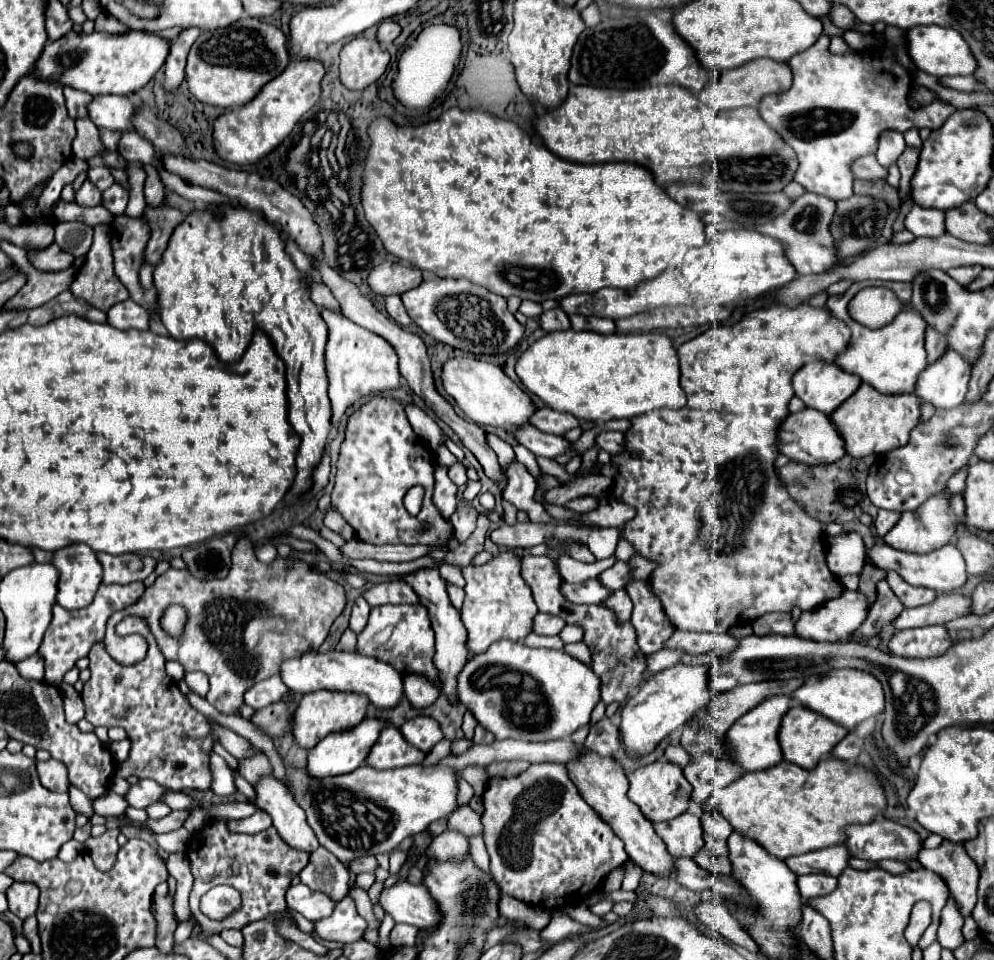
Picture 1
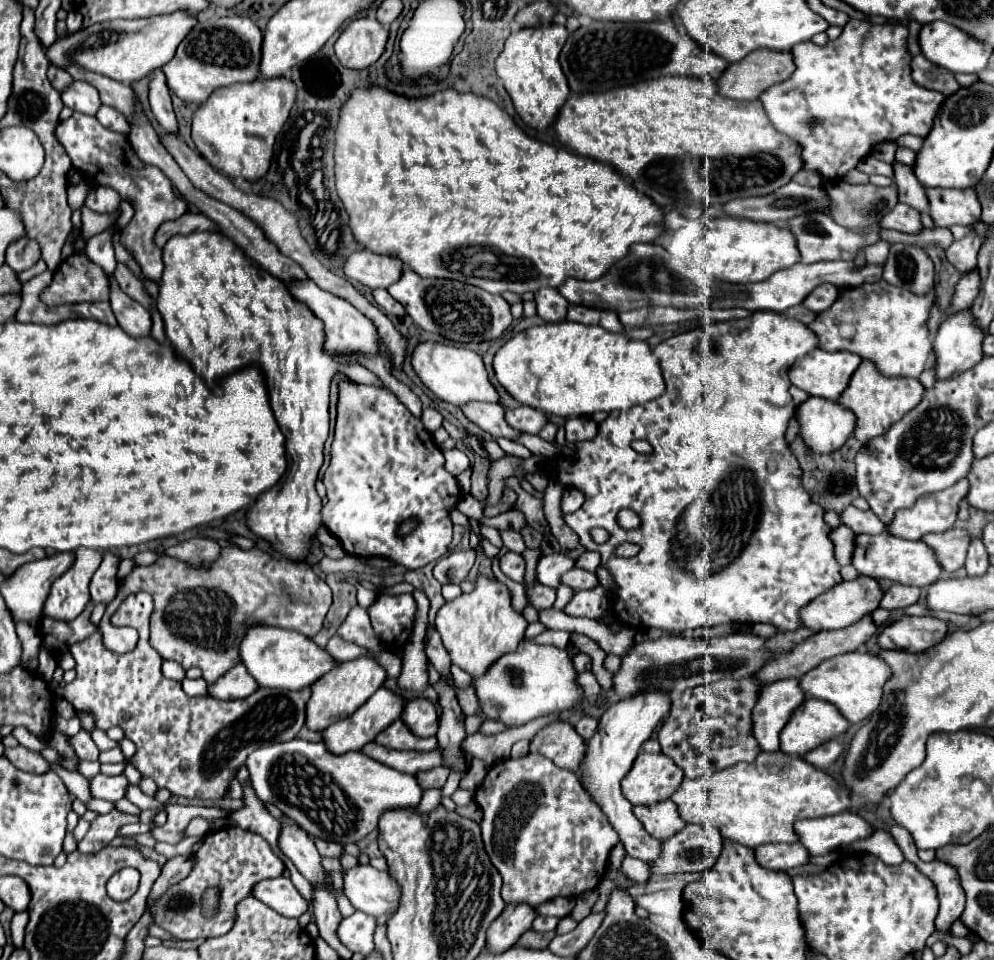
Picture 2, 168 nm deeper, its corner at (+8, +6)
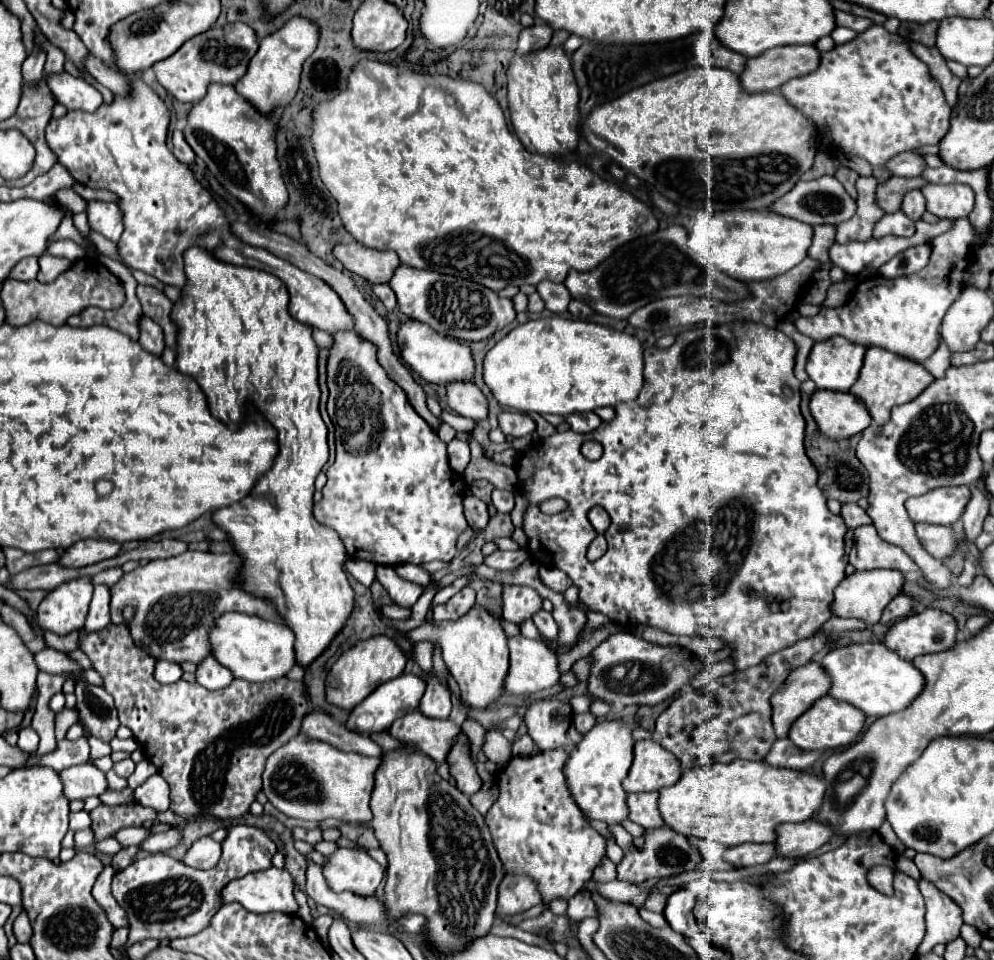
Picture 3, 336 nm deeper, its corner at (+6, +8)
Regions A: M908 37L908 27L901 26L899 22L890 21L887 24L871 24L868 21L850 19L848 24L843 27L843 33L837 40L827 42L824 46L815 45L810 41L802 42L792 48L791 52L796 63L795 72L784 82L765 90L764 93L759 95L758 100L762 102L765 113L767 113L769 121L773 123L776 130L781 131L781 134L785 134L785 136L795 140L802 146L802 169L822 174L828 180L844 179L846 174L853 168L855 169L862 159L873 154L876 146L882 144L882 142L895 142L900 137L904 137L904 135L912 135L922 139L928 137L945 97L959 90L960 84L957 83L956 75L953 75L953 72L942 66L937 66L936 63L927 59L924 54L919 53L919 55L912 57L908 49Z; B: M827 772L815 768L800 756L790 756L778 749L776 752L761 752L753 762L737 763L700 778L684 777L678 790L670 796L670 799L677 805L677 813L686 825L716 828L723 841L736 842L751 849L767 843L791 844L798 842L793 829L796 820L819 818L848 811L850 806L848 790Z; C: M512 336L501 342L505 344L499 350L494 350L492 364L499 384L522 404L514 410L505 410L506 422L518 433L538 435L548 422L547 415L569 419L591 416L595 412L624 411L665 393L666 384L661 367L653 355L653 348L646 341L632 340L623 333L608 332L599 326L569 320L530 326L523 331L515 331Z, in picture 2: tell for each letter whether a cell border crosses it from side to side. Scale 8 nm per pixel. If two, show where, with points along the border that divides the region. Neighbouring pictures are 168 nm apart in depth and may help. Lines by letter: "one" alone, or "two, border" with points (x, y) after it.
A: two, border (912, 57), (910, 63), (912, 78), (923, 87), (937, 90), (945, 96)
B: one
C: two, border (521, 405), (529, 405), (543, 412), (546, 416)

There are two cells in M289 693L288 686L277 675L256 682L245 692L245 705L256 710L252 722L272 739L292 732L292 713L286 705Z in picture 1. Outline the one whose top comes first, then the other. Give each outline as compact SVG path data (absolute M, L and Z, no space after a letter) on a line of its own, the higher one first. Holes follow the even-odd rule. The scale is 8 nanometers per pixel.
M275 675L249 687L249 691L245 692L244 701L245 705L250 706L250 708L262 710L271 704L280 703L281 700L287 698L289 693L288 686Z
M283 699L280 703L256 710L252 722L272 739L283 737L286 733L291 733L293 727L292 713L288 712L287 707L286 699Z

